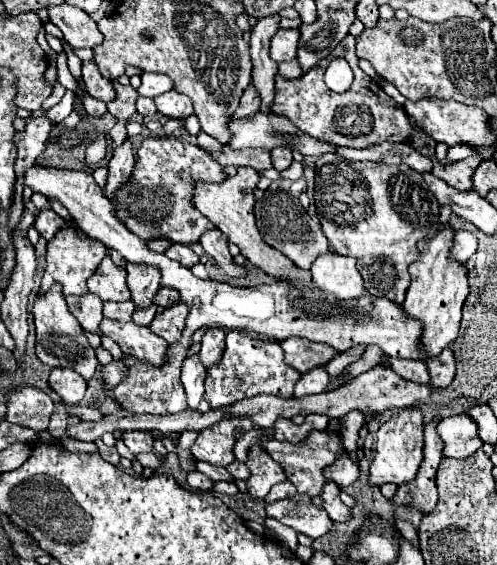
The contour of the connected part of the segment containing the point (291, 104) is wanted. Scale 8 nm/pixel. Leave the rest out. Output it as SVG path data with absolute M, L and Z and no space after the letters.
M346 35L330 55L330 61L336 57L344 57L350 61L350 67L354 71L354 83L346 93L334 93L326 87L324 71L330 65L330 61L320 61L316 67L312 67L298 79L286 79L280 73L276 75L274 101L270 105L270 111L278 113L278 115L286 115L288 119L294 121L294 125L298 129L302 129L308 135L312 135L320 141L326 141L326 143L364 149L364 147L372 147L382 141L404 143L404 141L412 139L414 141L412 147L416 147L416 151L434 159L434 147L436 147L434 139L430 139L430 135L426 135L424 131L414 131L408 123L406 111L402 107L398 107L396 101L392 97L388 97L378 83L374 83L362 69L358 69L358 57L354 53L354 43L356 43L356 39L352 35Z

